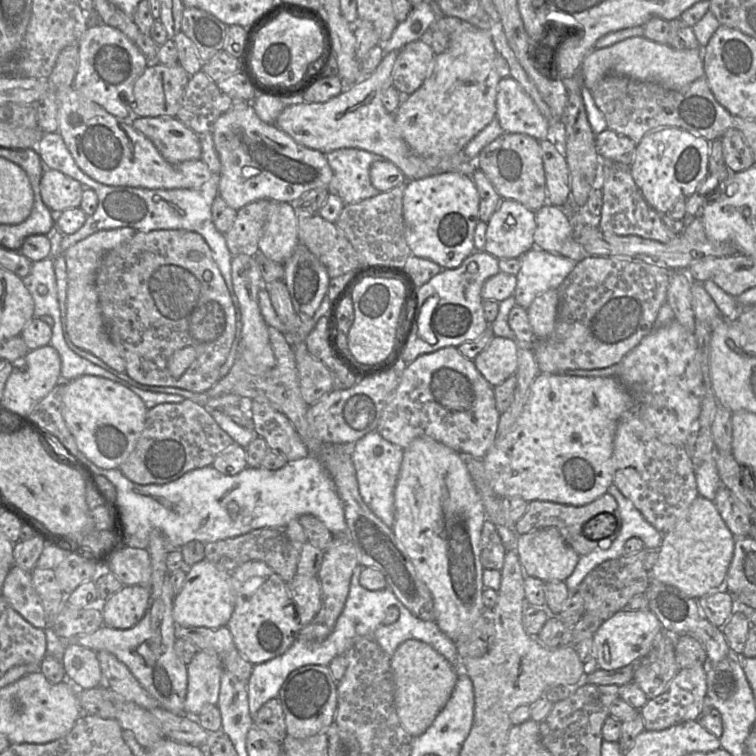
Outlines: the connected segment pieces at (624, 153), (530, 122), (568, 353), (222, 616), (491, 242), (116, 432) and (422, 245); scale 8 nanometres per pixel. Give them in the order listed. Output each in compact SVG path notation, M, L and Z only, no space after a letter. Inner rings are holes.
M608 128L595 136L595 144L601 160L631 165L634 159L636 144Z
M511 76L498 82L496 119L506 133L521 133L538 141L550 138L552 126L533 99Z
M586 256L579 262L576 262L574 269L567 275L557 289L558 313L553 332L545 338L535 338L531 345L540 373L562 373L566 370L576 369L602 369L618 364L646 335L653 330L659 310L666 303L667 290L673 272L673 270L668 268L649 264L641 260L621 259L617 257Z
M204 559L191 567L181 591L173 601L173 619L177 627L219 628L227 626L234 610L234 592L230 572Z
M502 199L487 222L484 251L498 259L508 259L520 258L532 249L536 229L535 212L517 201Z
M83 375L66 381L62 415L77 447L103 469L118 468L133 451L144 428L147 407L130 389L109 379Z
M457 171L444 172L416 180L407 180L403 193L404 237L411 254L429 259L443 269L457 268L476 249L474 231L479 219L479 193L472 176ZM448 253L453 253L449 258Z

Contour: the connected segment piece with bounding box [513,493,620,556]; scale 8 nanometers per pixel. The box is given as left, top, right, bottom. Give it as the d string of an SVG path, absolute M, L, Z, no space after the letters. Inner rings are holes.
M605 493L591 503L583 506L573 506L567 504L560 504L550 501L534 500L528 502L528 507L524 515L513 525L513 529L517 535L528 533L534 529L555 527L558 529L566 543L571 546L574 551L579 555L586 555L593 550L608 549L604 546L603 539L590 540L583 534L584 524L600 513L609 513L616 517L618 526L620 527L620 516L618 512L618 504L615 498L609 493Z

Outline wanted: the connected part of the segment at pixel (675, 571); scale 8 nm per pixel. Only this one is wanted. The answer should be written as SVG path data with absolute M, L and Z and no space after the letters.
M698 495L687 515L669 532L662 534L658 557L650 578L676 587L696 600L723 588L734 552L735 537L720 516L714 502Z

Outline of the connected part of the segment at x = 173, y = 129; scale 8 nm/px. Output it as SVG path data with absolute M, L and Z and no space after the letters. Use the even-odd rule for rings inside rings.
M137 117L131 126L147 137L171 164L201 158L198 135L176 117Z

